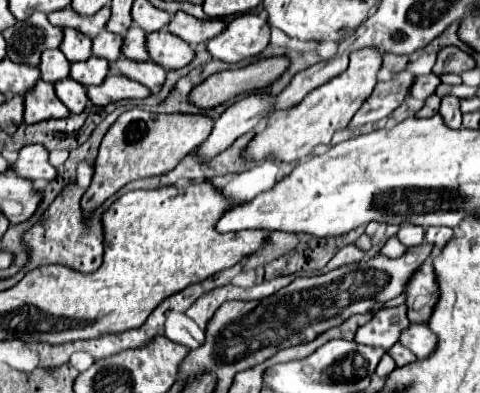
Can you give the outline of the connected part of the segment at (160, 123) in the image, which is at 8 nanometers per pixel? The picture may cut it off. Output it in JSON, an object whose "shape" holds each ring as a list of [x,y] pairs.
{"shape":[[[139,107],[125,111],[111,125],[99,147],[91,187],[81,199],[85,221],[89,221],[91,213],[127,183],[169,173],[185,155],[189,155],[197,145],[201,145],[201,141],[205,141],[205,137],[209,137],[211,127],[213,119],[205,115],[157,115]]]}

